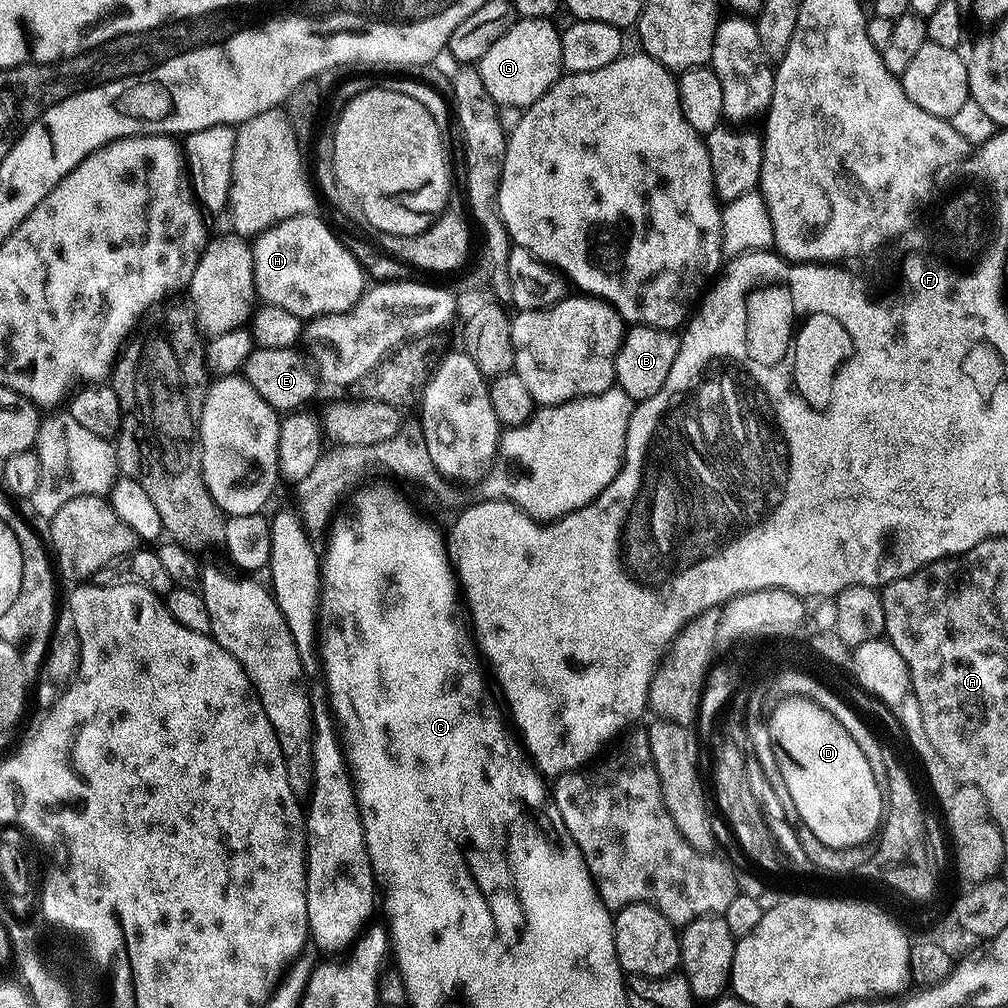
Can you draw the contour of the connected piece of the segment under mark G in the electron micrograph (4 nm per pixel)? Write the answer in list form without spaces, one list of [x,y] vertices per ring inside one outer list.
[[[517,19],[486,50],[486,54],[478,62],[481,80],[485,84],[488,96],[496,105],[514,106],[521,109],[528,108],[535,100],[542,98],[546,90],[562,75],[564,63],[562,62],[562,46],[560,45],[559,27],[552,25],[551,19],[526,20]]]

